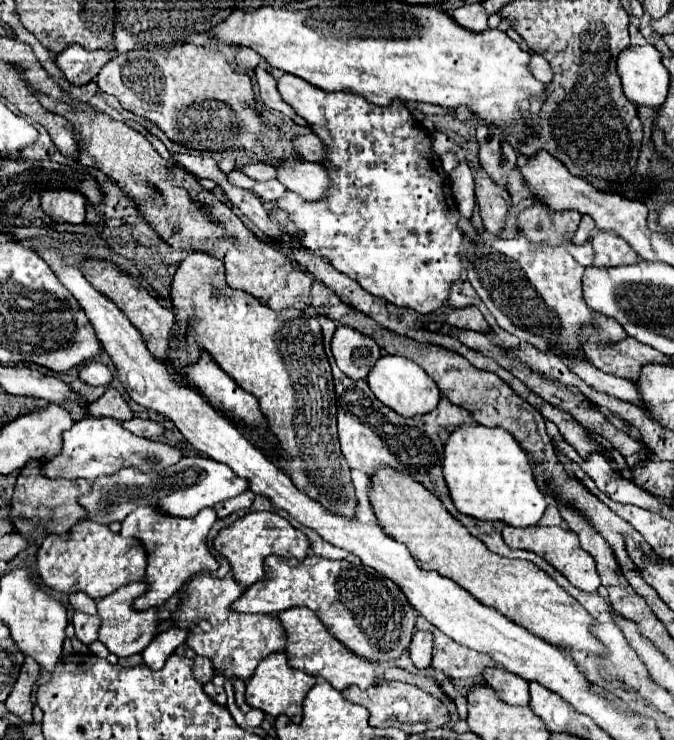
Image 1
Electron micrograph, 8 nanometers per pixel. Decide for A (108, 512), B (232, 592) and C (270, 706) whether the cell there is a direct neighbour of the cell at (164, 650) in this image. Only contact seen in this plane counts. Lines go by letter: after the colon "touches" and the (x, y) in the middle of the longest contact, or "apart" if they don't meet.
A: apart
B: touches (186, 628)
C: apart

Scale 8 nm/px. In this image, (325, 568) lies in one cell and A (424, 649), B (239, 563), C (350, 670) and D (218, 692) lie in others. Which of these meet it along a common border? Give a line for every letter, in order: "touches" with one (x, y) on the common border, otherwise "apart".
A: touches (411, 639)
B: touches (276, 555)
C: touches (332, 633)
D: apart

